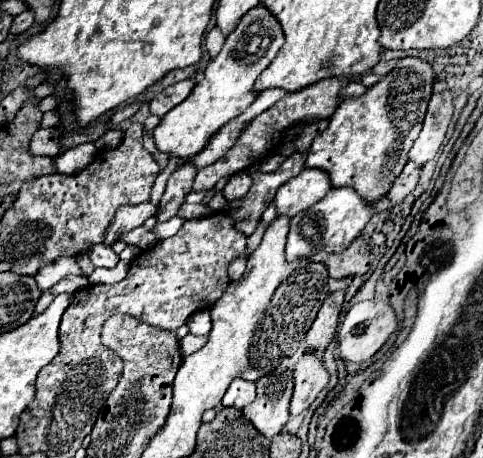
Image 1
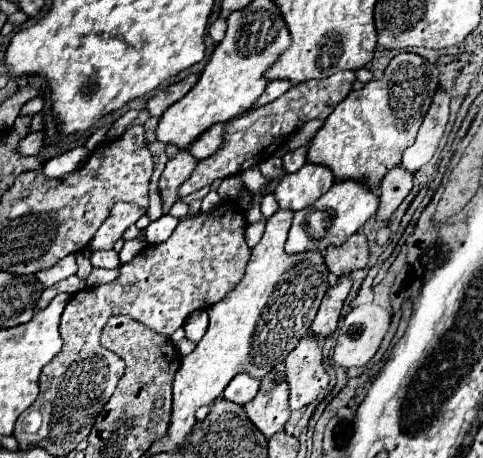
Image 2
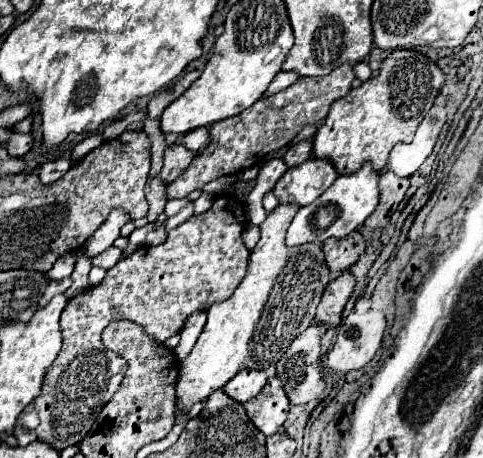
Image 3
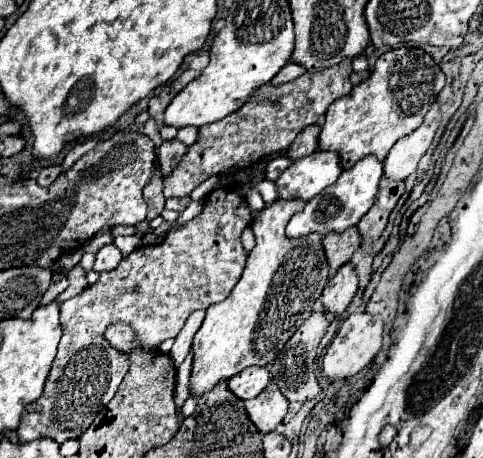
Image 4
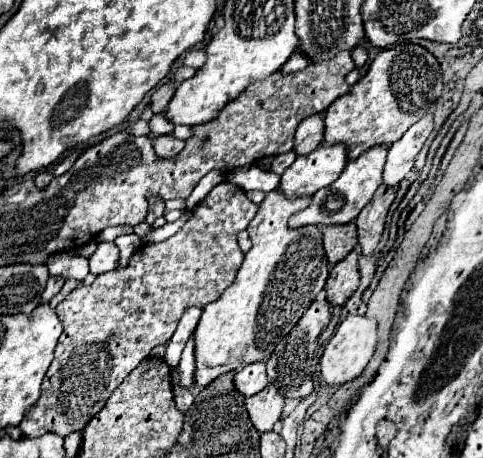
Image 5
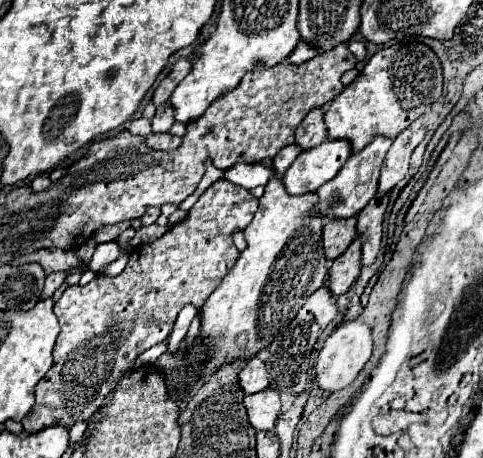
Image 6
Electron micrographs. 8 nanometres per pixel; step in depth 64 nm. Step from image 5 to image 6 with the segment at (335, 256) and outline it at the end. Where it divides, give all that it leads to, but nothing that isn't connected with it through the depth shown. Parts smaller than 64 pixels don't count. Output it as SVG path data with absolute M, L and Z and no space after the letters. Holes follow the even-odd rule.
M356 216L350 220L328 220L324 224L322 242L324 242L324 254L328 260L336 260L346 252L346 248L356 238Z

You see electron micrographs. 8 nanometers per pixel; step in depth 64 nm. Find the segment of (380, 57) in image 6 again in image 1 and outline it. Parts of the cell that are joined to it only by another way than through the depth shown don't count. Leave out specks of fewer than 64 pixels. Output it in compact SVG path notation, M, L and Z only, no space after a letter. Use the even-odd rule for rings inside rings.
M402 58L398 66L376 86L368 88L364 96L348 98L336 108L328 128L314 138L310 146L306 168L328 172L332 188L350 186L366 204L376 204L390 192L392 180L400 176L408 162L408 152L422 130L432 84L434 70L428 62Z

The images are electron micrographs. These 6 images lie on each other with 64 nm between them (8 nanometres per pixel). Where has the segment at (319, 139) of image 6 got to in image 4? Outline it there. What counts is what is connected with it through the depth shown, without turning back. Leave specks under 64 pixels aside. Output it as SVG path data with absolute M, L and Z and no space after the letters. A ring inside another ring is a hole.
M318 126L304 128L304 132L300 132L298 138L292 142L292 146L288 148L286 156L294 162L294 160L300 160L300 158L310 156L312 152L316 152L316 148L318 148L318 134L320 134Z

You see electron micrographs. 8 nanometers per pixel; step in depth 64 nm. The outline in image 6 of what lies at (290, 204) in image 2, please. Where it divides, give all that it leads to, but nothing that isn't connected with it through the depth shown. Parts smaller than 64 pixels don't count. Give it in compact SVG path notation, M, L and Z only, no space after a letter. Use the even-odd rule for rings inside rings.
M326 140L308 152L300 152L282 176L286 192L292 196L316 192L336 176L342 164L350 158L350 152L346 140Z

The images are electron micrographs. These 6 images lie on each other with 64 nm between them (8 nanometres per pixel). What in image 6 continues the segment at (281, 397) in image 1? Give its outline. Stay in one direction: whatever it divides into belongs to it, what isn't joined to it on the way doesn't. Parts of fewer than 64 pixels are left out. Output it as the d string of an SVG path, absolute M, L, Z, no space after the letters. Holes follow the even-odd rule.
M272 388L244 396L244 406L254 430L272 430L280 414L280 394Z

